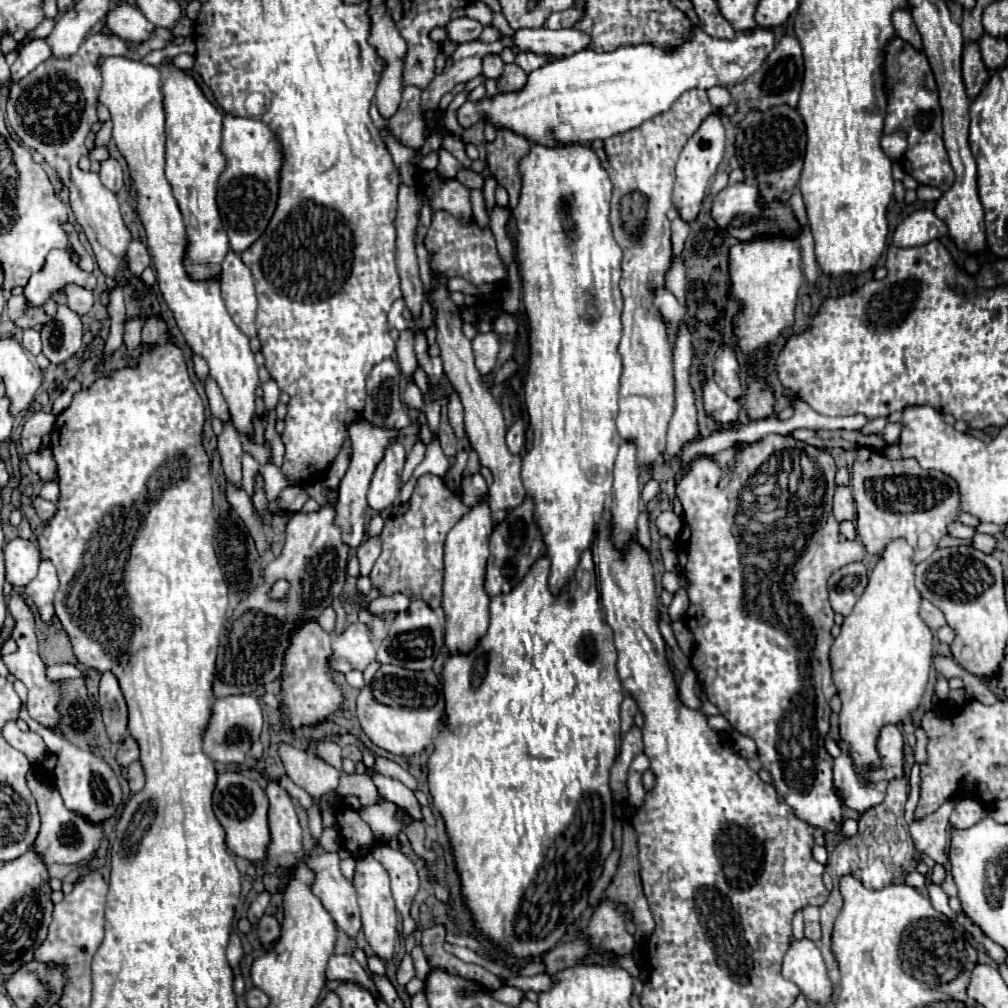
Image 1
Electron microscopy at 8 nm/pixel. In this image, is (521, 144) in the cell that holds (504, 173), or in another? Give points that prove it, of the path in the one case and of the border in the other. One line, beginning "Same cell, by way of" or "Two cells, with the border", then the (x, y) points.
Same cell, by way of (500, 160)

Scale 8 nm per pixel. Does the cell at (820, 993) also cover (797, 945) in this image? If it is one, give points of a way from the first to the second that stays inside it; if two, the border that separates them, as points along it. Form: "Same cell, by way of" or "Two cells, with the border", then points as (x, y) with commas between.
Same cell, by way of (815, 993)

